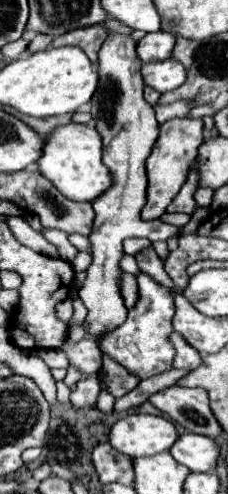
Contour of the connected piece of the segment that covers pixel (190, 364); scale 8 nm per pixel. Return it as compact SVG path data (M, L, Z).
M173 333L171 335L171 341L173 341L173 347L177 351L175 355L175 361L173 361L173 367L177 369L197 369L199 363L201 363L201 355L199 351L195 351L179 333Z

